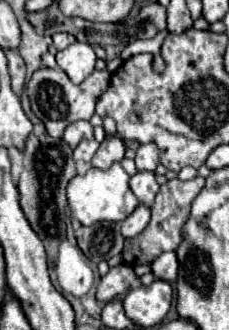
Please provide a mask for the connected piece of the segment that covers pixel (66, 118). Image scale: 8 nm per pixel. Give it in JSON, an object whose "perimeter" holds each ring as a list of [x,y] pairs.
{"perimeter":[[[39,68],[31,80],[29,80],[29,98],[31,98],[31,108],[35,112],[35,116],[45,124],[49,136],[53,138],[61,138],[63,130],[77,122],[77,120],[89,120],[95,114],[95,102],[99,98],[99,94],[105,90],[105,86],[109,84],[109,72],[107,70],[93,70],[91,76],[87,80],[83,80],[81,84],[73,84],[69,80],[69,76],[63,70],[51,70],[51,68]]]}

